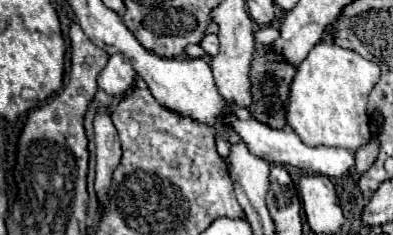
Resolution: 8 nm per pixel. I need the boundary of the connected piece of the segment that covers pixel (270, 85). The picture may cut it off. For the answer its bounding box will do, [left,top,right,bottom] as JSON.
[253,50,297,128]

